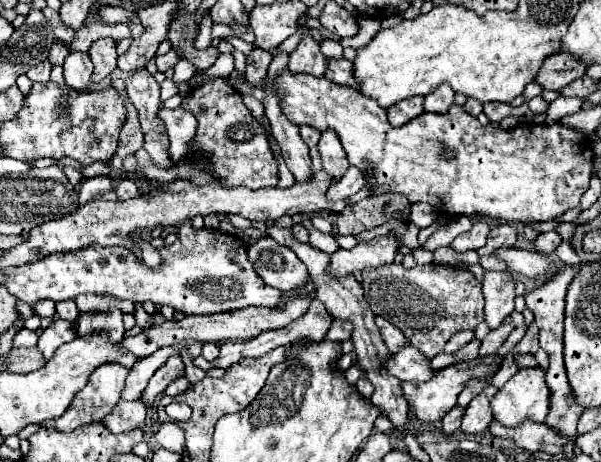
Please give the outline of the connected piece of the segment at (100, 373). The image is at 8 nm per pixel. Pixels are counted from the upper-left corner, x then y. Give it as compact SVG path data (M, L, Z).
M110 362L105 363L102 366L98 366L92 374L90 374L90 380L88 384L76 394L74 402L70 404L70 408L56 420L50 420L50 422L44 422L42 426L46 428L56 428L60 432L70 432L78 426L86 426L86 424L92 424L92 422L102 422L112 410L114 406L120 402L120 394L125 384L125 379L129 373L129 370L121 364Z

